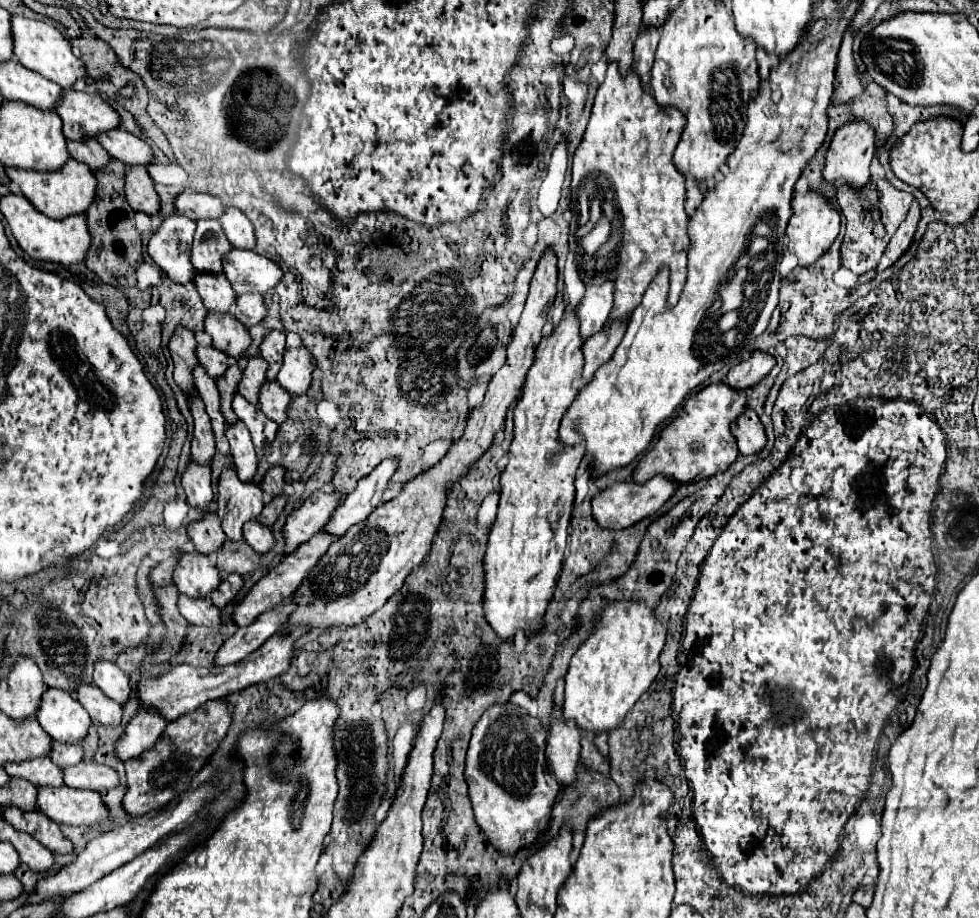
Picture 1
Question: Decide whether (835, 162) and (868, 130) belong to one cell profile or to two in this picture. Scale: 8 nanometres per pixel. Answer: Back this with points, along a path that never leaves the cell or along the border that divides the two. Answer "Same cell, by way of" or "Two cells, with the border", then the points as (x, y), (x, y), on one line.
Same cell, by way of (856, 150)

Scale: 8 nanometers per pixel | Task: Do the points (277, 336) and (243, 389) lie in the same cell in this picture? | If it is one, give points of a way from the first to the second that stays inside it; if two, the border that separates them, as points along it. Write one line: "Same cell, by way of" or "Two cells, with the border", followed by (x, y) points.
Two cells, with the border (259, 356), (262, 356), (269, 365), (269, 369), (266, 373), (267, 380)

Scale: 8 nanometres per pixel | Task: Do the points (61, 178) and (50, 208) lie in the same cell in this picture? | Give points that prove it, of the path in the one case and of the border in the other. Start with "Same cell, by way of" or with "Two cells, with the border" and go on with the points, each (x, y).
Same cell, by way of (52, 193)

